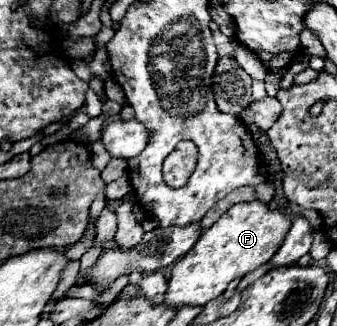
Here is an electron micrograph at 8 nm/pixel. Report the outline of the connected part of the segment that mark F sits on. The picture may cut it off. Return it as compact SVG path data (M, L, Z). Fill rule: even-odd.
M259 200L235 204L229 208L209 230L201 234L201 240L179 260L171 270L169 288L165 294L165 304L177 306L203 306L209 300L221 296L227 286L261 264L269 262L273 254L285 240L285 234L291 228L291 216L271 210L269 204Z

